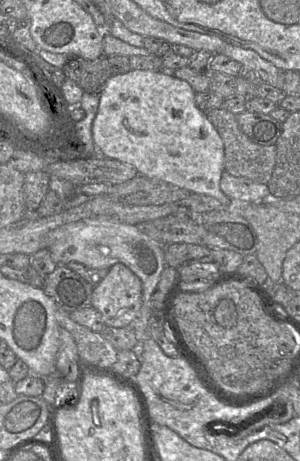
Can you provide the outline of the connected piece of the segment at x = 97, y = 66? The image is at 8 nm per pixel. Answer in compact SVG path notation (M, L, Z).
M105 55L95 60L69 57L62 70L66 78L74 81L84 92L98 95L113 75Z

